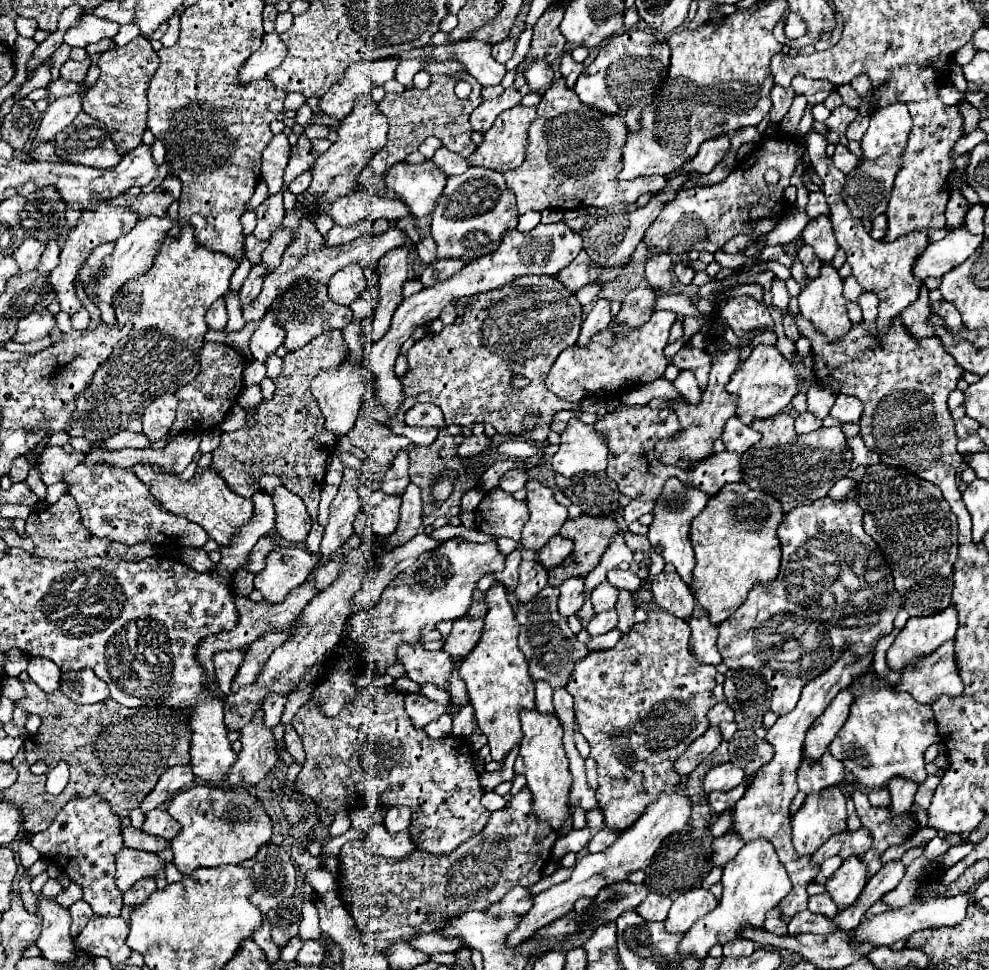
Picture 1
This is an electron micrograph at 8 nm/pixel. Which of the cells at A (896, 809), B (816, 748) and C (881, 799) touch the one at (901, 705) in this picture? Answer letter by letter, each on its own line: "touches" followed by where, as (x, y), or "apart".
A: touches (904, 779)
B: touches (846, 718)
C: touches (877, 787)

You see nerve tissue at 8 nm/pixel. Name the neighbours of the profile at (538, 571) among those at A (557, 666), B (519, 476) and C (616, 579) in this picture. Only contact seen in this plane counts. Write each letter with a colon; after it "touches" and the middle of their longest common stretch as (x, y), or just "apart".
A: touches (534, 596)
B: apart
C: apart

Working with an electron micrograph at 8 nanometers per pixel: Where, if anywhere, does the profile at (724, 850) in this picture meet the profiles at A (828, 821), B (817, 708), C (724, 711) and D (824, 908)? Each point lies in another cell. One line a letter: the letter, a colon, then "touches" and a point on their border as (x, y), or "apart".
A: apart
B: touches (738, 836)
C: apart
D: apart

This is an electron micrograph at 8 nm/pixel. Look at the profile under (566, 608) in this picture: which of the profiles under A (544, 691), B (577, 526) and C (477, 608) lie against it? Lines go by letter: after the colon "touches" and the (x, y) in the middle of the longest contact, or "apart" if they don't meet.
A: apart
B: touches (570, 577)
C: apart

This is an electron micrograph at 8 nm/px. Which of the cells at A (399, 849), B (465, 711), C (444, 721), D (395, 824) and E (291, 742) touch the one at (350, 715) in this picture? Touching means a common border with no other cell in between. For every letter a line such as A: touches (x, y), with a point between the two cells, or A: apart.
A: touches (411, 839)
B: touches (459, 735)
C: touches (435, 738)
D: touches (410, 810)
E: touches (299, 738)

